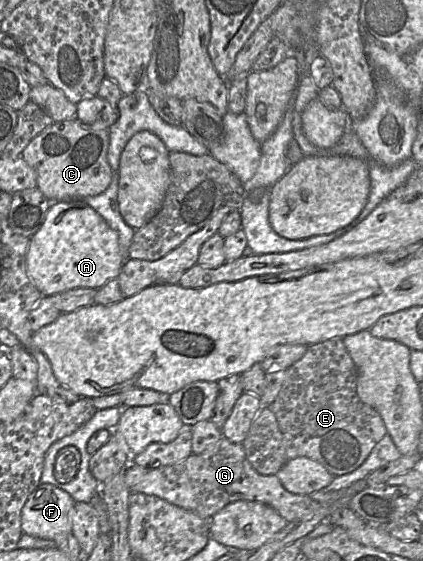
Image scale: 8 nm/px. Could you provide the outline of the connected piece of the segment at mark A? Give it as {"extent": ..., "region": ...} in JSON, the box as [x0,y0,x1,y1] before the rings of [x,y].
{"extent":[26,200,123,296],"region":[[[84,200],[52,202],[43,224],[30,237],[26,256],[27,274],[43,296],[75,288],[98,289],[117,279],[123,264],[117,233]]]}

